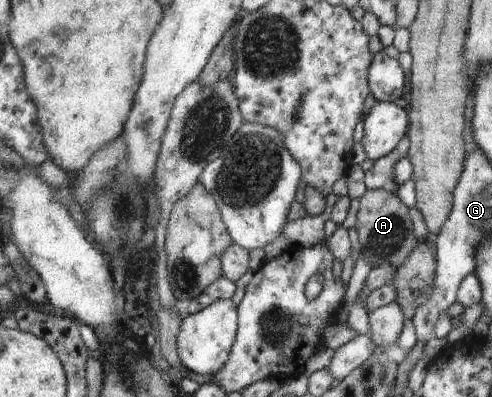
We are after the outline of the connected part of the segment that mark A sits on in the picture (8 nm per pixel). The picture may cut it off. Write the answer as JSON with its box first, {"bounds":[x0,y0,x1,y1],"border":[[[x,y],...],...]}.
{"bounds":[355,188,418,269],"border":[[[383,188],[366,189],[359,202],[355,226],[359,246],[361,246],[359,256],[369,260],[373,267],[381,266],[383,262],[387,262],[389,266],[398,269],[408,259],[409,252],[416,248],[418,241],[413,232],[413,223],[409,216],[408,207],[397,195],[389,190],[383,190]]]}

